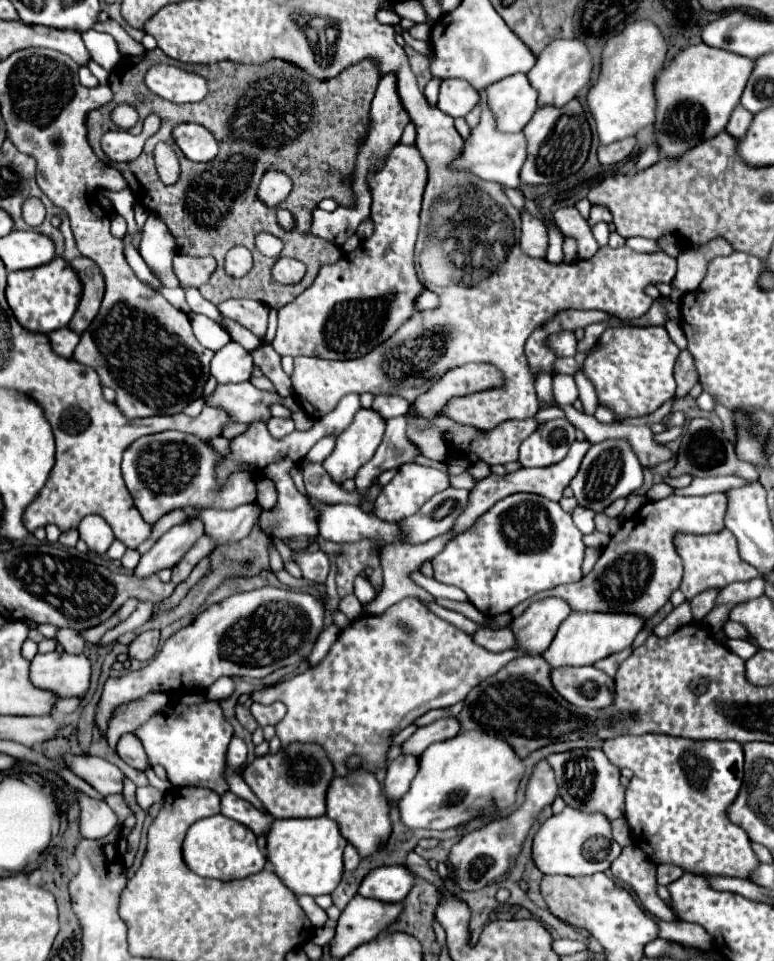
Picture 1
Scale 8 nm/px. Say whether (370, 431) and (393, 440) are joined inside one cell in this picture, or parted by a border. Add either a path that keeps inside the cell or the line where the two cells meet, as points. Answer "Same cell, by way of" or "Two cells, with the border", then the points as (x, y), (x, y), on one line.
Two cells, with the border (354, 479), (359, 468), (363, 464), (367, 464), (375, 455), (376, 449), (381, 444), (386, 430), (386, 421)

